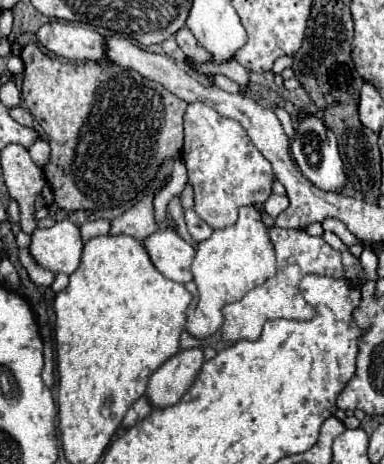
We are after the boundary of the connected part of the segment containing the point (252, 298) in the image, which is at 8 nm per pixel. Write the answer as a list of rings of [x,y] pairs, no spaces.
[[[273,226],[269,230],[269,238],[277,252],[277,276],[267,280],[263,286],[249,290],[239,302],[227,304],[223,308],[223,326],[221,338],[225,342],[239,342],[239,340],[257,340],[261,336],[263,324],[275,318],[287,320],[311,320],[315,310],[303,300],[297,286],[305,274],[325,274],[325,276],[343,276],[341,266],[341,252],[333,250],[321,236],[311,236],[305,230],[289,230]]]

